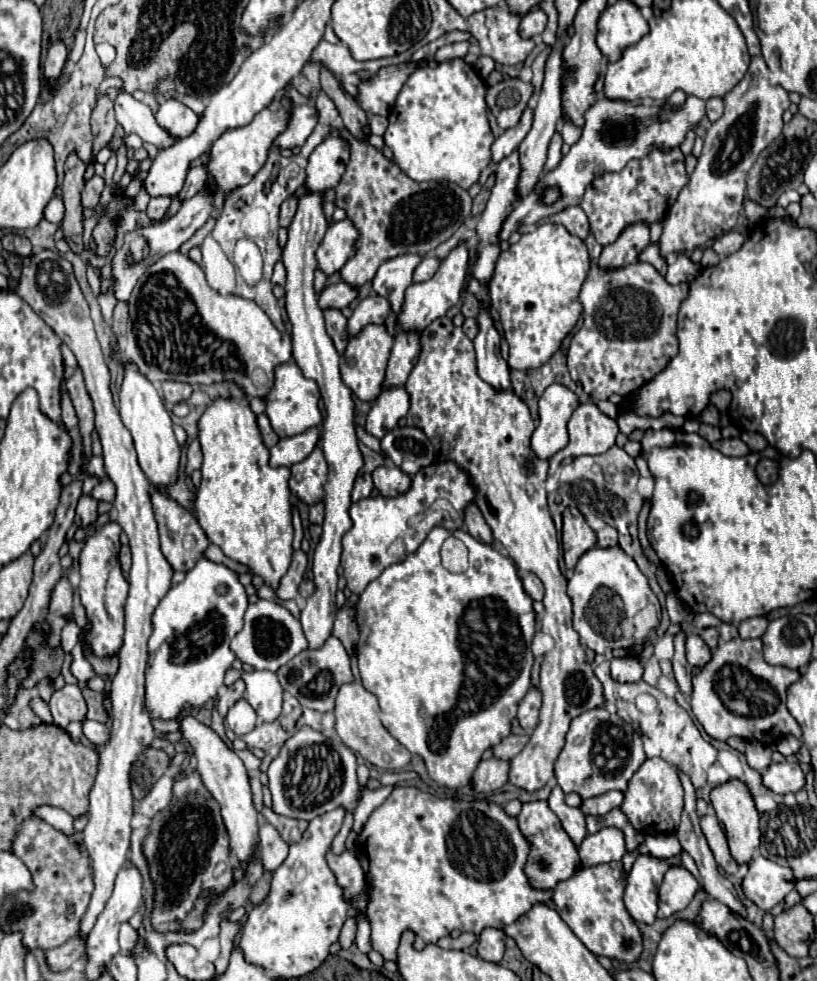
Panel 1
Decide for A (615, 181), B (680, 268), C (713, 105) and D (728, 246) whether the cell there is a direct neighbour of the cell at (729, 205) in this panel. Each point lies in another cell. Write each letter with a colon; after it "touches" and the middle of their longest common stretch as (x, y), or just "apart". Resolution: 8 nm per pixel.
A: touches (676, 197)
B: touches (679, 253)
C: touches (723, 110)
D: touches (725, 232)

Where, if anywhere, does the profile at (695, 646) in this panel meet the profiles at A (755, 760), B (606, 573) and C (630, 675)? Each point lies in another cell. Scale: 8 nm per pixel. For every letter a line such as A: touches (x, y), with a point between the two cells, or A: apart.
A: apart
B: apart
C: apart

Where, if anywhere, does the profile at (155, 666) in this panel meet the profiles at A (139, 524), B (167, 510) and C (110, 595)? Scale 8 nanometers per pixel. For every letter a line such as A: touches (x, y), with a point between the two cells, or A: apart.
A: touches (147, 652)
B: touches (194, 565)
C: apart

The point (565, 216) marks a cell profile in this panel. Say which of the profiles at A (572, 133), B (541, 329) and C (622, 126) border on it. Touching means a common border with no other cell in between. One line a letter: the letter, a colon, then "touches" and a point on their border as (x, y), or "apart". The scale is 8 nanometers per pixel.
A: apart
B: touches (565, 229)
C: touches (558, 211)

